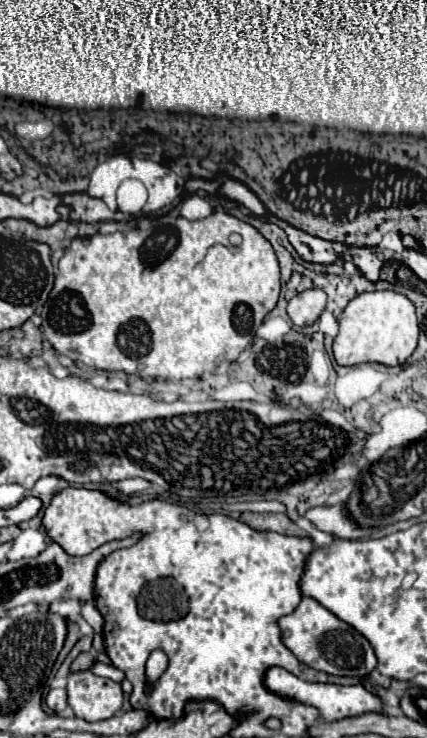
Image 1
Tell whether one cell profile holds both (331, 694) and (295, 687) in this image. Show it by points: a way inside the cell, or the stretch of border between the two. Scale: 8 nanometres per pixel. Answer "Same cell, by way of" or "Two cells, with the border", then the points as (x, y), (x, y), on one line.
Same cell, by way of (313, 690)

